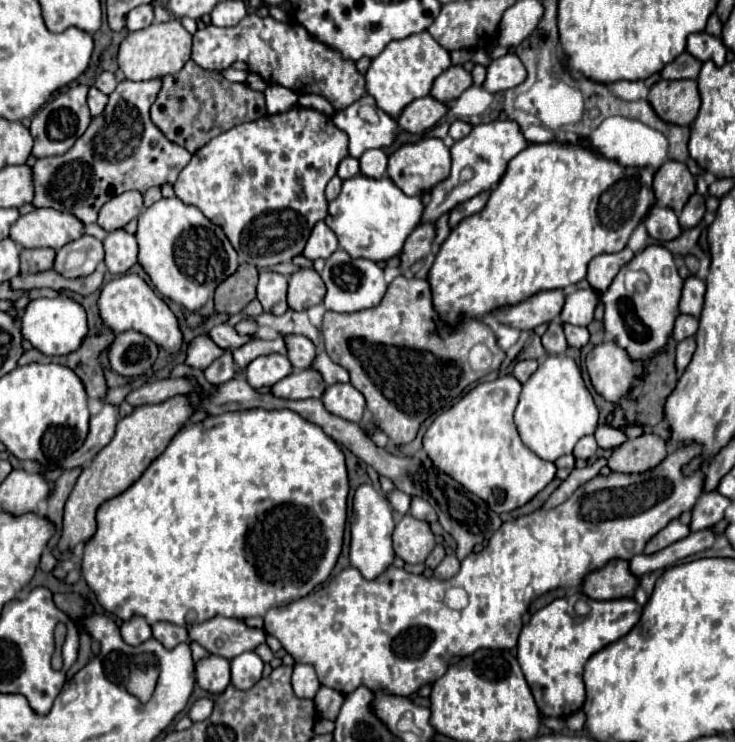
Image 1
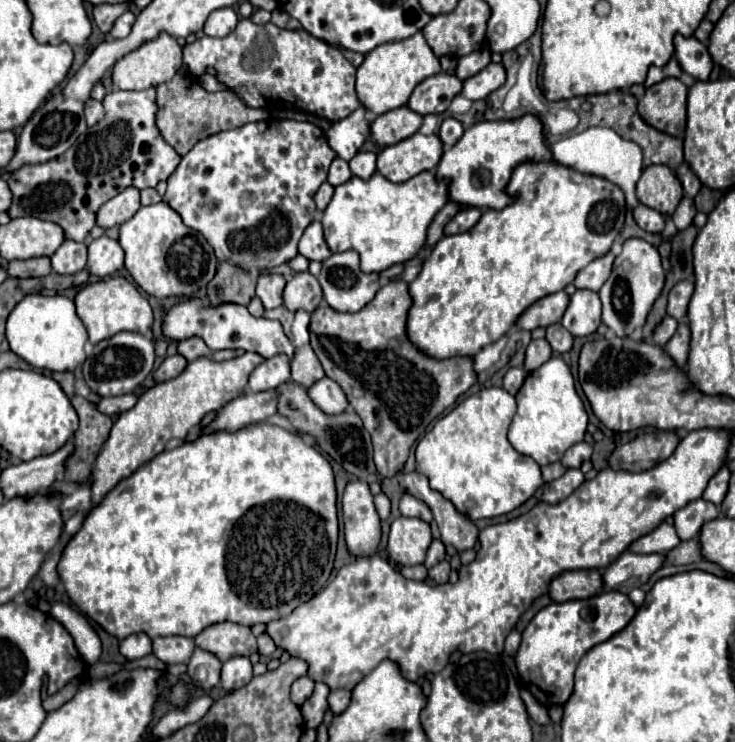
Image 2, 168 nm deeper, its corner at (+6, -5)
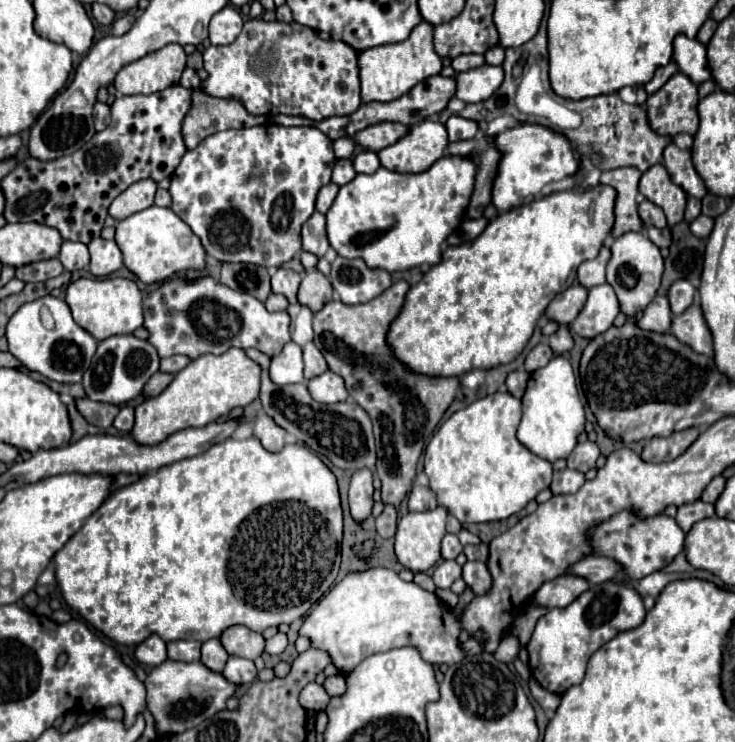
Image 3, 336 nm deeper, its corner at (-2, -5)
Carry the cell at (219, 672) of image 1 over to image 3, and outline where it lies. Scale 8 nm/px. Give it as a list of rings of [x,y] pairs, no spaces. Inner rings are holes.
[[[209,639],[209,641],[203,643],[203,647],[201,647],[201,663],[207,665],[211,671],[221,673],[223,665],[227,663],[227,659],[229,659],[229,655],[223,649],[219,639]]]

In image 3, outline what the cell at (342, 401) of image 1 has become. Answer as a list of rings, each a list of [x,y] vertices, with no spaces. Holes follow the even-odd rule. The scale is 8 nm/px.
[[[325,371],[309,379],[307,387],[309,387],[311,397],[319,403],[339,403],[339,401],[345,401],[349,395],[343,385],[343,379],[333,371]]]

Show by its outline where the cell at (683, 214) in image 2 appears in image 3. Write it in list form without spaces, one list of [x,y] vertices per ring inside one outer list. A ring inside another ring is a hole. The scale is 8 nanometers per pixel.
[[[689,197],[687,199],[687,209],[685,209],[685,221],[691,223],[699,213],[701,213],[701,201],[695,199],[695,197]]]

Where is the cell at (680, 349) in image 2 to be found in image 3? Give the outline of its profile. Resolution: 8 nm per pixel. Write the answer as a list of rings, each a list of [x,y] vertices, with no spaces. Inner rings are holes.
[[[693,303],[687,307],[681,315],[671,317],[669,331],[685,345],[689,345],[693,351],[703,355],[713,355],[713,337],[705,323],[703,311],[699,303]]]

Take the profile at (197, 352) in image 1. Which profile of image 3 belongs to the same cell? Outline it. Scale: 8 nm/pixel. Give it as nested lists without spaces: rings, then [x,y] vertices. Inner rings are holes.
[[[161,371],[155,373],[155,375],[145,383],[145,387],[143,387],[143,397],[149,399],[149,397],[159,395],[171,381],[173,381],[173,375],[169,375],[169,373],[161,373]]]

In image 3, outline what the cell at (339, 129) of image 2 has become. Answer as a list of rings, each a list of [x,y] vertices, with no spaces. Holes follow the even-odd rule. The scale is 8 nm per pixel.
[[[341,137],[341,139],[337,139],[333,143],[333,151],[335,151],[335,157],[337,159],[351,157],[353,155],[353,149],[355,149],[355,145],[353,145],[353,141],[349,137]]]

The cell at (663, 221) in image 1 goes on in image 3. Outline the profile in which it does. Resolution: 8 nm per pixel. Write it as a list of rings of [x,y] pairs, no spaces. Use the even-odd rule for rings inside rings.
[[[643,201],[639,203],[639,217],[645,225],[653,225],[653,227],[667,227],[667,221],[665,221],[665,215],[663,215],[663,209],[659,209],[655,203],[651,201]]]

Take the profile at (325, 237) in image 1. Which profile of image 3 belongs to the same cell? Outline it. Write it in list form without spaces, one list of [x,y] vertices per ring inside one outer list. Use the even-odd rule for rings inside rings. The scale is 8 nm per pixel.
[[[315,211],[301,229],[301,239],[303,239],[303,251],[313,253],[317,257],[323,257],[325,251],[329,249],[327,233],[325,233],[325,215]]]

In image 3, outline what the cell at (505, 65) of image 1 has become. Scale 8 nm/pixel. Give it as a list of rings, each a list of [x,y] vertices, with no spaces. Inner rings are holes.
[[[481,65],[471,71],[455,75],[457,91],[455,97],[465,103],[479,103],[489,99],[503,83],[503,69],[493,65]]]

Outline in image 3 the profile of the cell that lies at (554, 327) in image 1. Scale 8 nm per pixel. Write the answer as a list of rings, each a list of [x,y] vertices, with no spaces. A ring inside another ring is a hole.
[[[539,343],[539,345],[533,347],[533,349],[529,351],[529,355],[525,357],[525,369],[527,369],[529,373],[533,373],[533,371],[545,367],[551,359],[553,359],[551,347],[549,347],[547,343]]]

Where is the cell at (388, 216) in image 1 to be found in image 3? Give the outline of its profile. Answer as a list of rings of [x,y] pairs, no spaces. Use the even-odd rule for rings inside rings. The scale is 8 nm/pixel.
[[[447,155],[437,159],[427,171],[421,173],[397,173],[379,167],[373,175],[357,175],[343,185],[327,211],[327,239],[337,255],[355,259],[361,257],[369,267],[381,267],[389,273],[407,271],[423,263],[437,265],[441,261],[441,245],[465,219],[467,205],[473,195],[477,175],[477,161],[459,155]]]

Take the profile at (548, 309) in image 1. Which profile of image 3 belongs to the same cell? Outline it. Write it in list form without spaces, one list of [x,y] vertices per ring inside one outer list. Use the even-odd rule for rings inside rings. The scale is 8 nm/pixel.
[[[571,285],[567,291],[559,293],[547,307],[547,317],[557,321],[557,323],[565,323],[569,325],[579,311],[583,309],[587,301],[587,289],[583,285]]]

